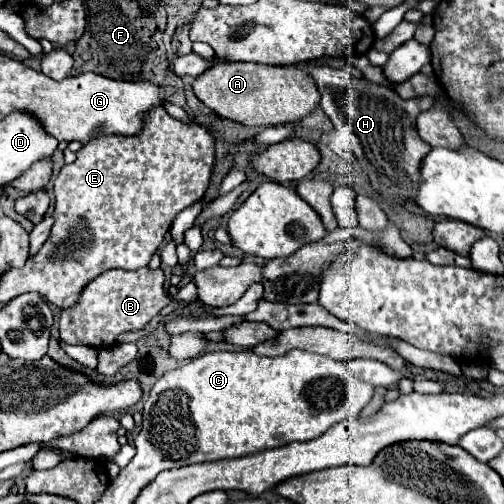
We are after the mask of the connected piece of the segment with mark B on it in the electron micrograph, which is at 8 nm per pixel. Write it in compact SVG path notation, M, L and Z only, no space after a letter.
M145 266L133 272L127 270L103 272L93 280L93 284L87 284L75 308L61 312L59 318L61 340L93 348L111 348L117 342L119 334L143 330L167 304L173 302L163 290L163 282L165 276L161 268L149 270Z

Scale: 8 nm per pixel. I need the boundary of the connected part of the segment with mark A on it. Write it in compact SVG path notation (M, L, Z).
M219 62L193 82L195 96L221 118L245 126L277 126L305 118L319 104L315 80L303 68L267 66L251 62Z

